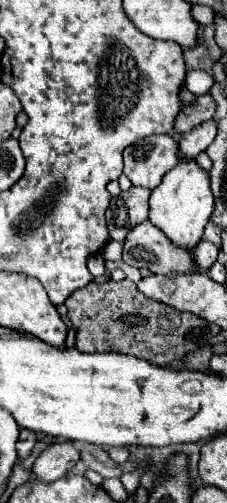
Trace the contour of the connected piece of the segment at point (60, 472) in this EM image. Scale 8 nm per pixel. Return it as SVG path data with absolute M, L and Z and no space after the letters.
M62 442L50 444L34 462L32 474L38 482L54 482L62 478L80 458L80 450Z

